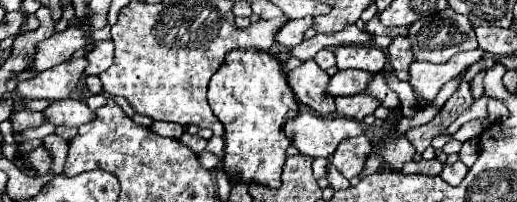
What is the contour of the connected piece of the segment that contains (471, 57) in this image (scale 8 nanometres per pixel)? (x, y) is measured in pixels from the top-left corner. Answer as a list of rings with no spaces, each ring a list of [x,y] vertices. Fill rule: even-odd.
[[[477,48],[471,52],[457,54],[455,58],[451,58],[451,62],[445,62],[445,64],[413,62],[409,84],[423,100],[433,100],[445,82],[457,78],[459,74],[463,74],[467,66],[471,66],[481,58],[483,58],[483,50]]]

